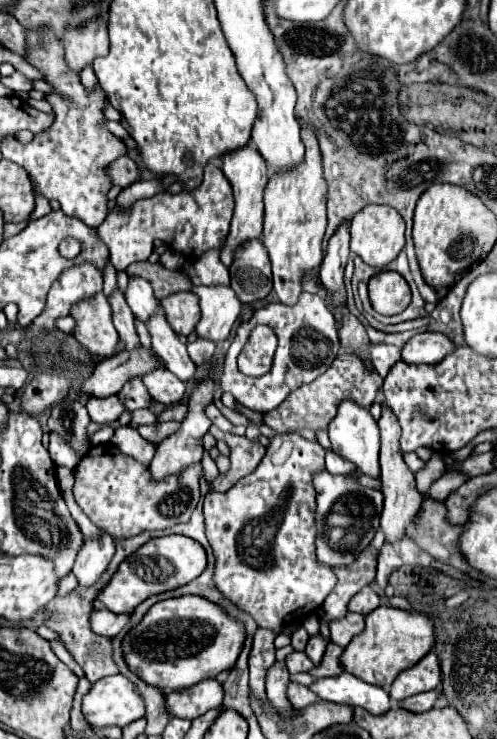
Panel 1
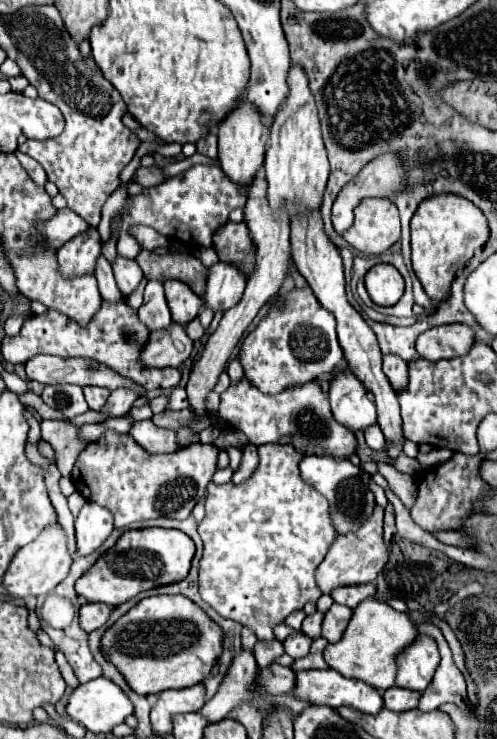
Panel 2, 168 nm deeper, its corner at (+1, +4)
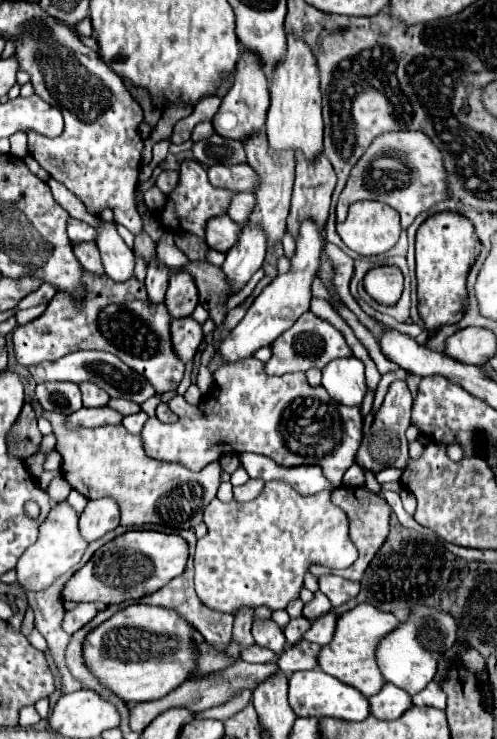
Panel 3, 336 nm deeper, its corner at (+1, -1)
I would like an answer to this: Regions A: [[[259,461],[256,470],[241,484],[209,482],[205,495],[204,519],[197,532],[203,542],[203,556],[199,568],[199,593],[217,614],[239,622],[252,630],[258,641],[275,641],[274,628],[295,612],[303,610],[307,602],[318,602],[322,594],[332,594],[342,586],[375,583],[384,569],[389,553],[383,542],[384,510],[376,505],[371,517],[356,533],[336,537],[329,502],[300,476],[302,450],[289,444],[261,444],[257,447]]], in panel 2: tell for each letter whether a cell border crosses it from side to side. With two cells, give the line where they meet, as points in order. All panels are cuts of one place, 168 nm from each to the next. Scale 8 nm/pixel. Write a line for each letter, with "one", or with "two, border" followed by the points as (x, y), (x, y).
A: two, border (336, 537), (328, 546), (327, 552), (315, 571), (316, 584), (323, 593)

